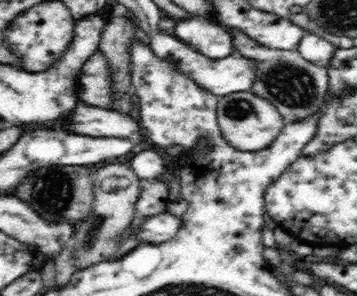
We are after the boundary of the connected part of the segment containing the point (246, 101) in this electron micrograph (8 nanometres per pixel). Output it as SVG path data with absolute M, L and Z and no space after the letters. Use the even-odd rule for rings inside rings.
M248 91L220 97L216 115L218 126L220 126L220 135L234 148L245 152L266 149L286 124L282 114L274 105Z

